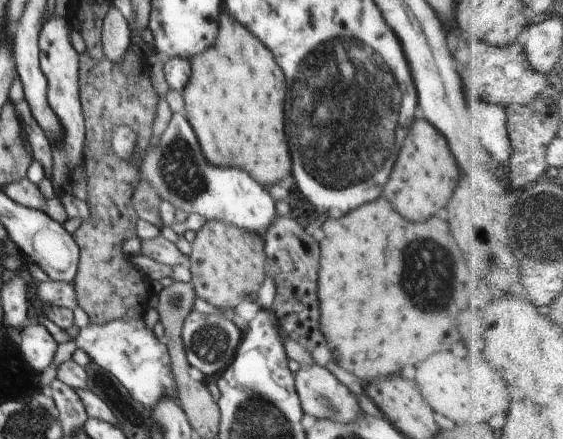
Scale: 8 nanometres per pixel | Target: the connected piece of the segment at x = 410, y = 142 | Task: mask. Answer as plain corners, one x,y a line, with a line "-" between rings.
415,119
397,163
391,171
389,181
383,187
383,195
387,201
409,221
423,221
437,211
437,217
443,215
447,202
456,190
462,171
458,167
455,156
451,155
445,137
427,121

